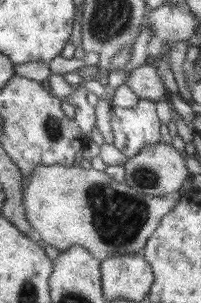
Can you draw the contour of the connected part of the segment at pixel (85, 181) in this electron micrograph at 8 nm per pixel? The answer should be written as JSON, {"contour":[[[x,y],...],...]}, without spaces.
{"contour":[[[36,165],[28,177],[22,177],[22,188],[27,219],[46,244],[52,245],[60,252],[67,251],[72,245],[79,245],[100,262],[116,255],[141,252],[163,216],[167,215],[185,194],[173,192],[161,196],[147,195],[124,181],[114,181],[105,171],[66,165]]]}

